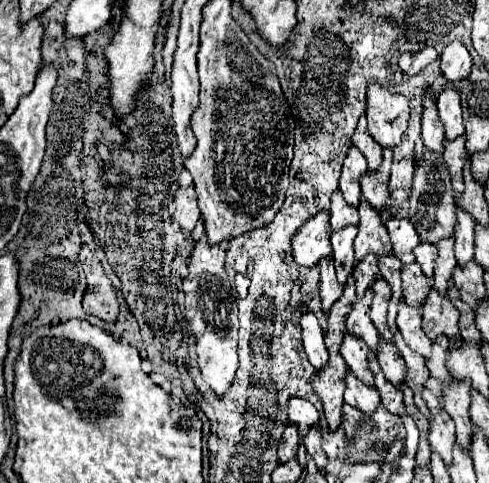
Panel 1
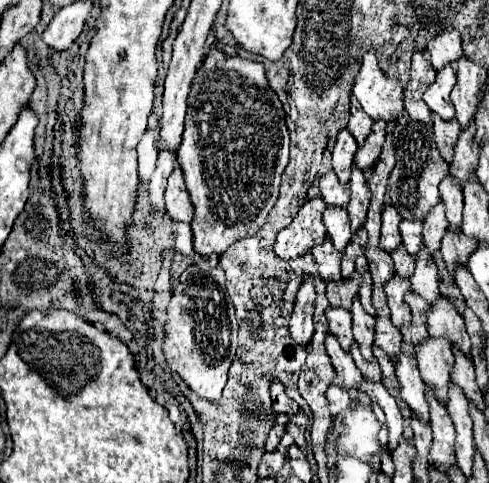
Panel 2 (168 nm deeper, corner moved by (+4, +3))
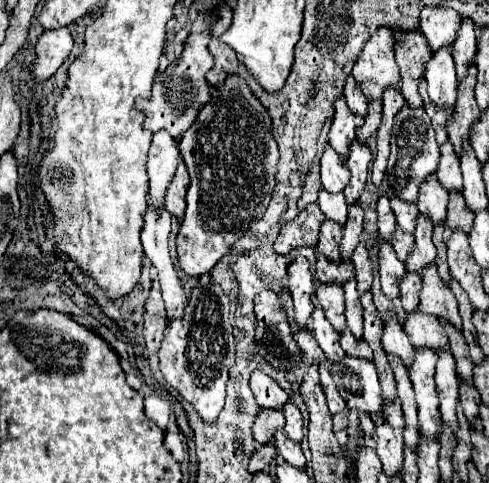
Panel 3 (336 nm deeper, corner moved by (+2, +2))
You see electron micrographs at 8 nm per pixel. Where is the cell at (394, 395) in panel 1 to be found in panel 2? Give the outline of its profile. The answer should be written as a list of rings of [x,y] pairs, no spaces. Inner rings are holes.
[[[354,342],[354,346],[352,346],[352,350],[350,350],[350,356],[354,358],[354,362],[356,362],[356,366],[360,368],[360,372],[362,372],[362,376],[366,378],[366,380],[370,380],[370,382],[376,382],[376,384],[380,384],[380,376],[382,376],[382,372],[380,372],[380,366],[376,364],[376,362],[368,362],[368,360],[364,360],[364,356],[360,354],[360,346]]]

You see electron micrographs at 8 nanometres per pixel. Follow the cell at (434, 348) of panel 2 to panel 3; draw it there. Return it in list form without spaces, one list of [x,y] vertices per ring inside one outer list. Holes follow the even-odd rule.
[[[414,309],[412,313],[406,315],[404,331],[416,349],[420,349],[424,345],[428,345],[432,349],[448,345],[448,337],[446,337],[444,327],[438,321],[438,317],[430,317],[426,313],[420,313],[420,309]]]

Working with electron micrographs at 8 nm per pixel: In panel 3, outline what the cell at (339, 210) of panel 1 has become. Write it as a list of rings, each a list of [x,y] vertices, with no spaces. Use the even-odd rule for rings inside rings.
[[[326,145],[320,157],[320,175],[322,175],[322,187],[330,193],[344,191],[350,179],[346,163],[340,159],[340,155],[330,145]]]

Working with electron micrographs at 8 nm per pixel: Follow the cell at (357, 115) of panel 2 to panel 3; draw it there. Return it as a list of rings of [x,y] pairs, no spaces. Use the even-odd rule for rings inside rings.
[[[352,75],[346,77],[346,85],[344,85],[344,97],[346,97],[346,103],[348,107],[352,109],[352,113],[358,113],[358,115],[366,115],[366,107],[368,107],[368,99],[364,97],[360,85],[356,85],[356,81],[352,81]]]

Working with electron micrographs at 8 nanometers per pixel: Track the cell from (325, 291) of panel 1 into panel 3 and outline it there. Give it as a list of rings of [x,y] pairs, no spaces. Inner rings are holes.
[[[324,221],[320,225],[320,237],[318,237],[318,245],[316,249],[320,253],[324,253],[330,261],[338,261],[340,259],[340,241],[342,241],[342,227],[336,225],[334,221]]]

